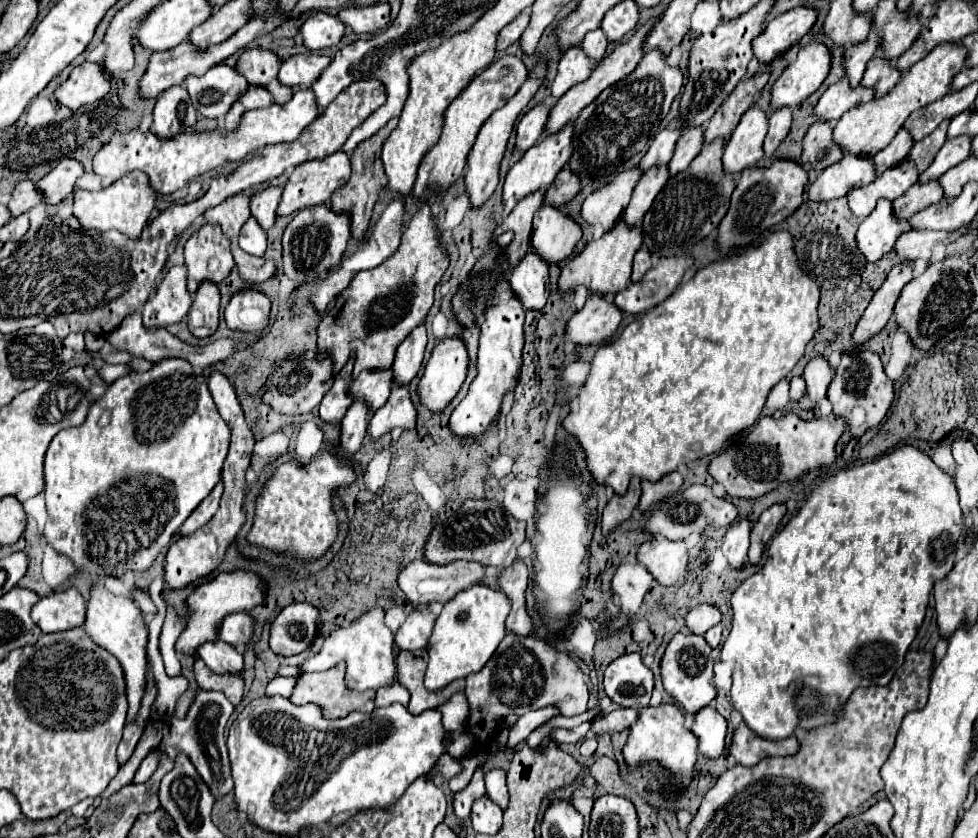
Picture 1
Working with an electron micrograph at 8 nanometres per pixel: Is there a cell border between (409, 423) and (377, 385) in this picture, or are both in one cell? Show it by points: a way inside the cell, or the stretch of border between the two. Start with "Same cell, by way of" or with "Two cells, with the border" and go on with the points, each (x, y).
Two cells, with the border (369, 413), (375, 412), (377, 411), (377, 409), (383, 408), (383, 405), (386, 405), (387, 399), (390, 397), (392, 391), (392, 386)

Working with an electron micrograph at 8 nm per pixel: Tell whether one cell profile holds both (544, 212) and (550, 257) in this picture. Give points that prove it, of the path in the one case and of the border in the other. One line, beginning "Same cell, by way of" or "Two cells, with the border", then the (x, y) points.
Same cell, by way of (546, 235)

